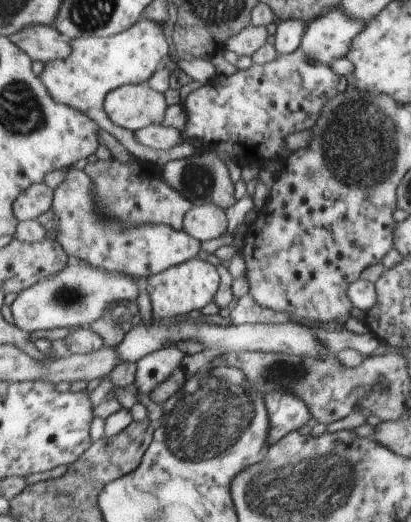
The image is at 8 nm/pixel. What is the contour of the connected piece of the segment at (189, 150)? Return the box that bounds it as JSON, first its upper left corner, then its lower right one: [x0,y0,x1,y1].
[41,16,203,166]

